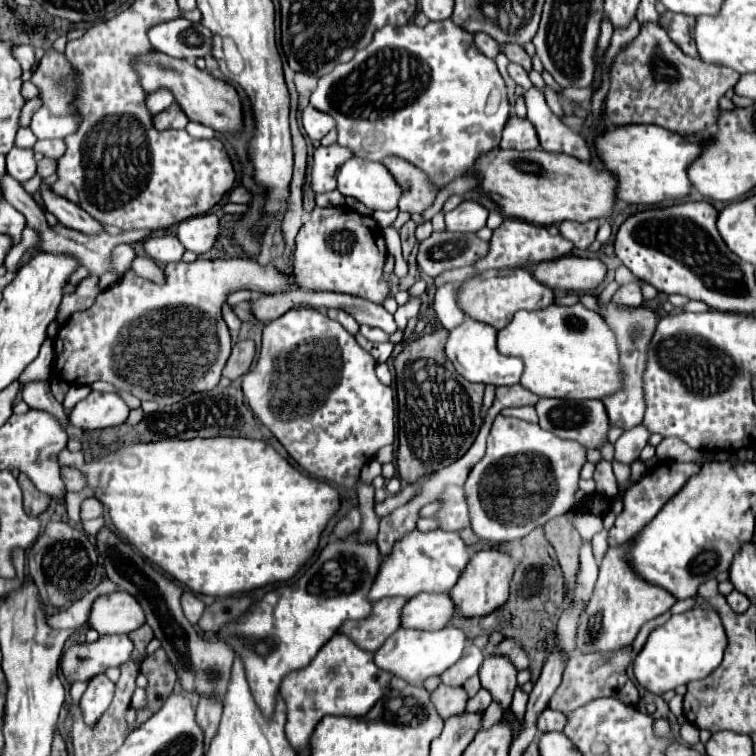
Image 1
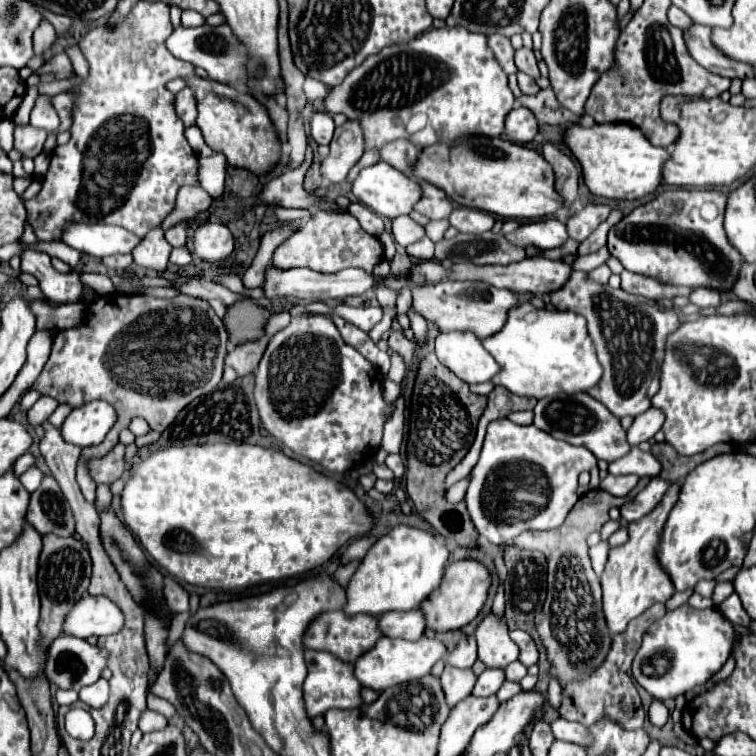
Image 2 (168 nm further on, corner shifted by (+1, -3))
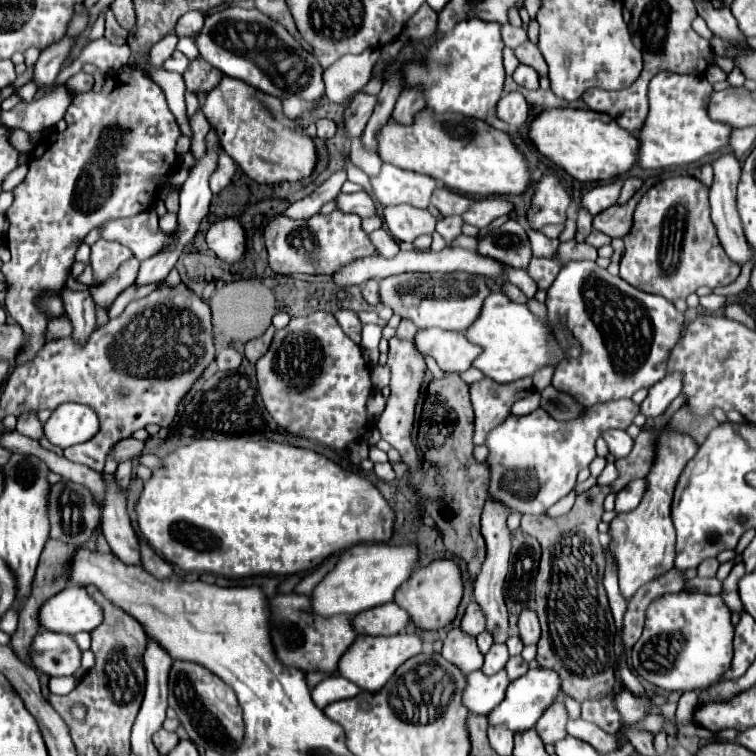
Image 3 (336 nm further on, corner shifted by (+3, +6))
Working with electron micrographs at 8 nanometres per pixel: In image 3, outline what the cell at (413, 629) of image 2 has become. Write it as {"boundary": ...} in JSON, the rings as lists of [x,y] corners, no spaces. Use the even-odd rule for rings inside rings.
{"boundary":[[[384,603],[362,611],[352,619],[358,635],[396,635],[408,625],[408,613],[396,603]]]}

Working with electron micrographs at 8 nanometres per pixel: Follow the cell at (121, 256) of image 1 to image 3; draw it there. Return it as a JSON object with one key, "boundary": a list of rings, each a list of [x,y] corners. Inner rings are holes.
{"boundary":[[[98,239],[92,245],[92,253],[90,253],[90,267],[96,277],[96,285],[104,283],[110,275],[114,275],[118,267],[128,259],[132,259],[132,251],[128,247],[120,245],[118,241]]]}

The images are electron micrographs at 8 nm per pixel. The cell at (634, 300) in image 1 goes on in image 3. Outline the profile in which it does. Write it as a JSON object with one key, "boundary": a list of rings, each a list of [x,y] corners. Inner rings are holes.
{"boundary":[[[690,175],[670,177],[670,179],[664,179],[664,181],[656,183],[654,187],[650,187],[644,193],[642,201],[636,205],[632,233],[628,233],[628,237],[624,237],[626,251],[620,261],[620,277],[624,281],[628,281],[630,285],[636,285],[636,289],[644,289],[648,293],[662,295],[668,301],[686,299],[692,291],[696,291],[702,285],[706,285],[710,289],[730,285],[738,277],[740,265],[736,265],[734,261],[730,261],[730,257],[726,257],[726,253],[716,237],[716,229],[710,219],[708,193],[710,193],[710,189],[704,189],[704,185],[700,185],[700,181],[696,181],[696,177],[690,177]]]}

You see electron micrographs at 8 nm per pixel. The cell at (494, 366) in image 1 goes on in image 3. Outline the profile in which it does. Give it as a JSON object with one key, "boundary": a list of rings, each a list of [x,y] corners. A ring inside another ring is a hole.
{"boundary":[[[422,329],[414,337],[414,345],[422,357],[432,357],[448,373],[466,371],[480,355],[480,347],[470,343],[460,331]]]}

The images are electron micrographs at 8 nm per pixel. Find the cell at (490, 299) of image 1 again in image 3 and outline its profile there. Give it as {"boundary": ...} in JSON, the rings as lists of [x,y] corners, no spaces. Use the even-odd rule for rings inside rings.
{"boundary":[[[462,271],[456,273],[402,273],[394,277],[384,277],[380,281],[378,299],[382,305],[390,307],[402,319],[410,319],[418,329],[440,327],[448,331],[466,331],[476,317],[480,315],[482,301],[490,289],[484,279],[476,275],[468,275]]]}

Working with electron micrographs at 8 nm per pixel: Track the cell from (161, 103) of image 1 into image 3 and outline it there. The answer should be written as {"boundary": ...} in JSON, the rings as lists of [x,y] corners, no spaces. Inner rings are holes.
{"boundary":[[[174,51],[172,53],[172,57],[170,59],[166,59],[166,63],[164,63],[164,69],[166,71],[176,71],[176,73],[184,73],[186,71],[186,67],[188,67],[188,57],[184,55],[184,53],[180,53],[180,51]]]}

